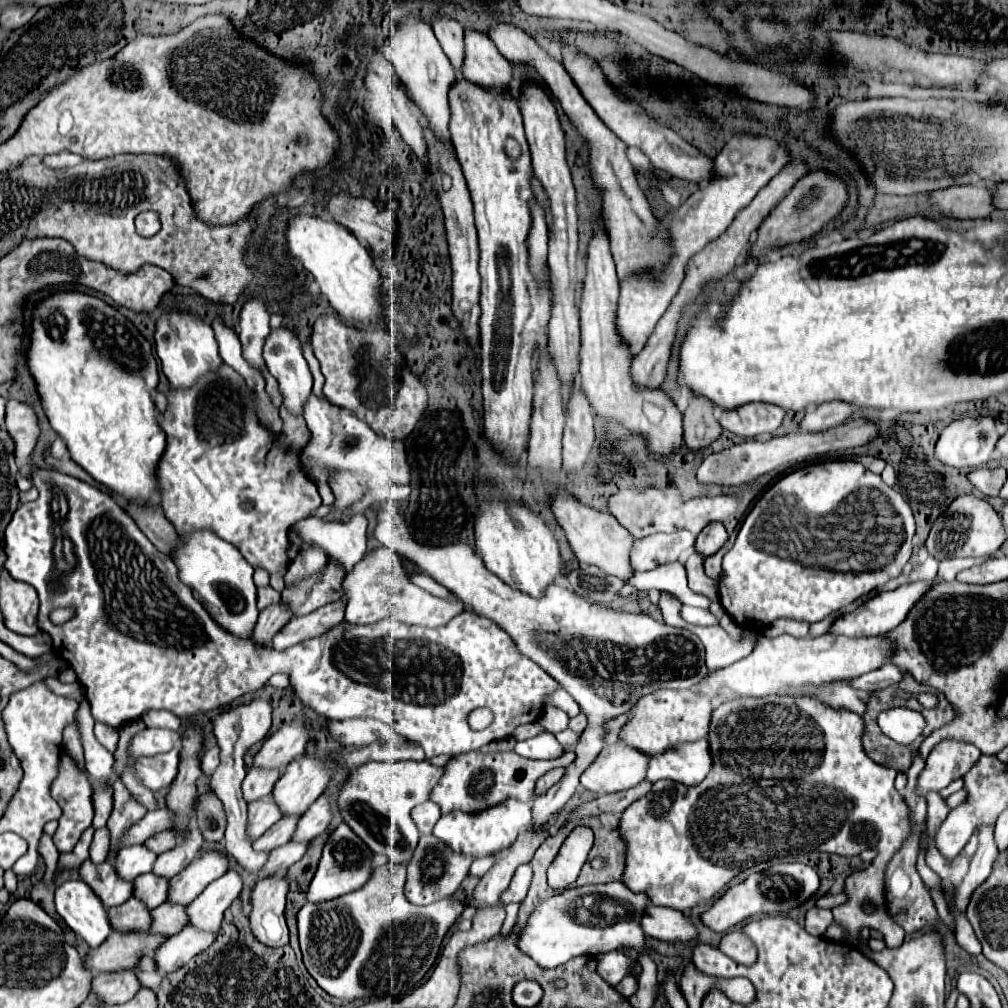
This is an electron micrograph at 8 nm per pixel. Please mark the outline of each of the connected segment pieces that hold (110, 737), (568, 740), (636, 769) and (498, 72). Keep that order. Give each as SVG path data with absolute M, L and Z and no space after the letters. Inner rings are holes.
M98 722L96 728L94 728L94 734L96 734L98 742L100 742L108 752L114 752L114 750L116 750L116 744L118 744L118 730L110 730L108 726L102 726L102 724Z
M564 730L564 732L558 732L556 734L556 740L564 746L564 748L568 748L568 750L574 750L574 746L580 742L580 736L574 732L574 730Z
M620 740L614 746L606 746L586 772L582 772L582 788L598 796L628 790L646 778L648 762L650 756Z
M464 26L464 34L466 34L466 62L462 74L466 74L466 80L492 90L510 88L512 66L498 52L494 42L486 34L470 26Z

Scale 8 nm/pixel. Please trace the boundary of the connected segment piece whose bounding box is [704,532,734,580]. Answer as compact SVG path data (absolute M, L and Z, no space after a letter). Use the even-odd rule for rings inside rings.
M730 532L728 542L726 542L726 544L716 552L716 554L712 554L710 558L704 560L704 568L706 568L706 574L708 574L710 578L718 580L718 578L722 576L722 556L732 548L732 544L734 544L734 532Z

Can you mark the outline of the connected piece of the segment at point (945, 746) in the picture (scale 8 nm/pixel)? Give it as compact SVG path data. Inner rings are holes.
M948 738L946 742L934 746L926 758L926 768L918 780L918 790L922 794L928 790L942 790L952 780L962 778L970 766L978 762L978 756L982 756L982 752L974 744Z

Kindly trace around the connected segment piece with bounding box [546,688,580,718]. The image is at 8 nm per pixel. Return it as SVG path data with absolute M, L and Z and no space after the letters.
M558 690L558 692L554 692L554 694L550 694L548 698L546 698L546 704L552 704L552 706L556 706L556 708L562 708L570 718L574 718L578 712L580 712L580 708L578 708L578 704L574 702L574 698L566 692L566 690Z

